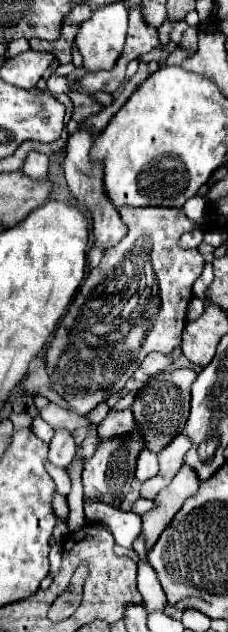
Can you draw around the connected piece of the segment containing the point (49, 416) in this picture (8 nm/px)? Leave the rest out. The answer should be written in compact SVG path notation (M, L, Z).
M51 402L47 408L43 408L43 410L39 412L39 416L41 416L53 430L63 428L63 430L73 432L73 430L77 430L77 428L87 428L87 426L91 426L91 420L89 420L87 416L77 416L77 414L65 410L65 408L61 408L61 406L53 404L53 402Z

